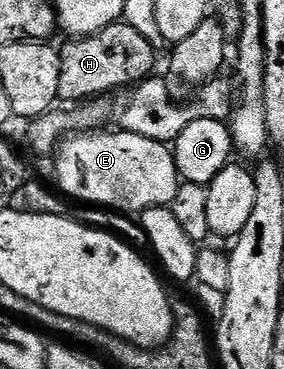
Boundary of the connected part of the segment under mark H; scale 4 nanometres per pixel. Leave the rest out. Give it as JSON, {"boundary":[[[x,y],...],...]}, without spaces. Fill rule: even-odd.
{"boundary":[[[123,21],[112,23],[106,29],[93,35],[72,37],[67,41],[69,43],[65,47],[59,48],[60,72],[58,73],[58,93],[63,102],[68,102],[65,104],[76,105],[81,101],[104,97],[109,94],[107,91],[116,91],[119,87],[125,86],[124,88],[131,89],[155,72],[152,70],[156,67],[157,48],[152,47],[150,41],[146,41],[146,37],[142,37],[142,33],[138,33],[138,29],[134,29]]]}

